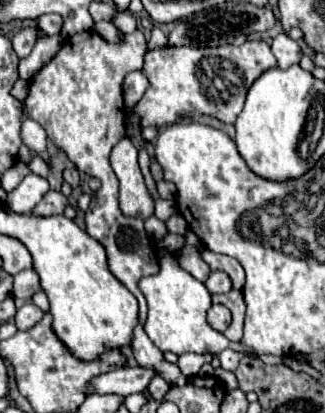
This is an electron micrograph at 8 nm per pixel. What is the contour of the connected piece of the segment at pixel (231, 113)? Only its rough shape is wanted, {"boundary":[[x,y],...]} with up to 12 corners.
{"boundary":[[263,40],[145,54],[145,126],[235,122],[277,66]]}

